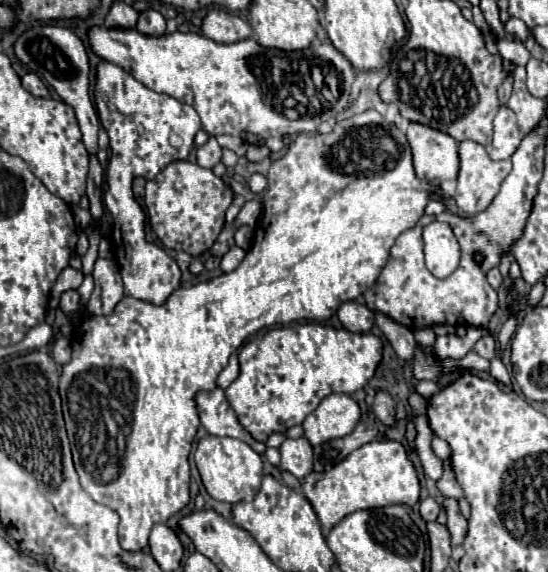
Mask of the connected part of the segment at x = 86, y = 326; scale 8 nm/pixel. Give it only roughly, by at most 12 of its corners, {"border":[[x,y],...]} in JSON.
{"border":[[379,112],[271,164],[237,270],[75,330],[85,492],[137,552],[195,396],[371,288],[435,190]]}

